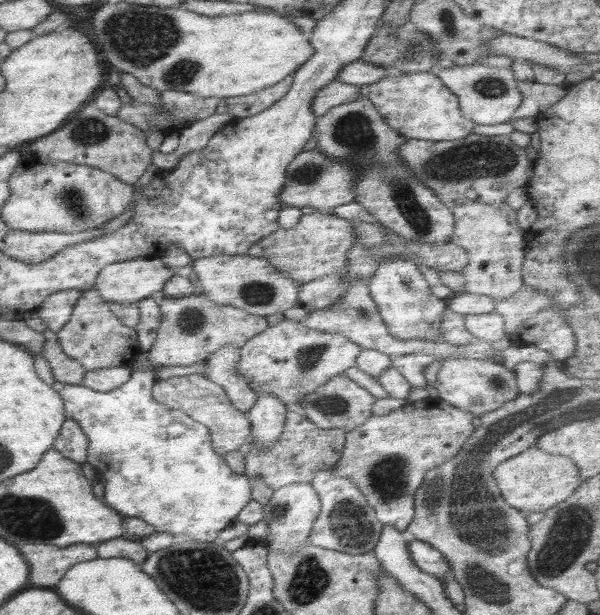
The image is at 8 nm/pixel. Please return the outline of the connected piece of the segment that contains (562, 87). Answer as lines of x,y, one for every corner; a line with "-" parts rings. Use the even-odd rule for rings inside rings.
517,80
517,88
523,94
523,101
518,111
515,111
514,120
536,117
544,113
551,105
557,103
563,95
567,95
568,85
563,81
559,85
548,88
545,84

